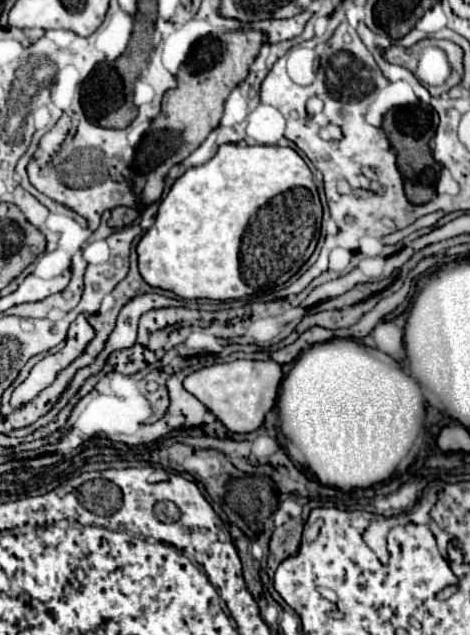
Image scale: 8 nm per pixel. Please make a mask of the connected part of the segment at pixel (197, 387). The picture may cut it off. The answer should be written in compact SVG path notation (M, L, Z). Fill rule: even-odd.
M236 359L190 373L184 379L184 389L192 393L196 399L200 399L206 405L206 409L224 423L228 431L252 433L264 423L266 413L274 407L280 381L282 369L276 361Z

